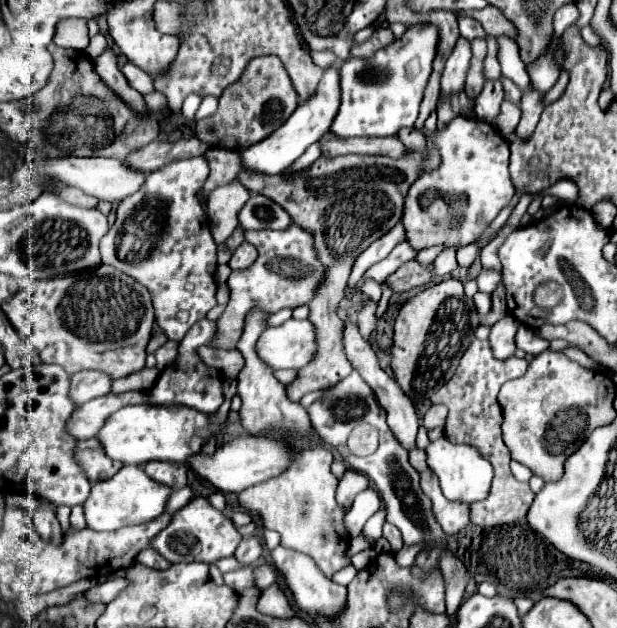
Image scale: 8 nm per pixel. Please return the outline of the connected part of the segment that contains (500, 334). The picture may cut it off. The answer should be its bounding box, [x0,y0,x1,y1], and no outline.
[490,315,520,359]

